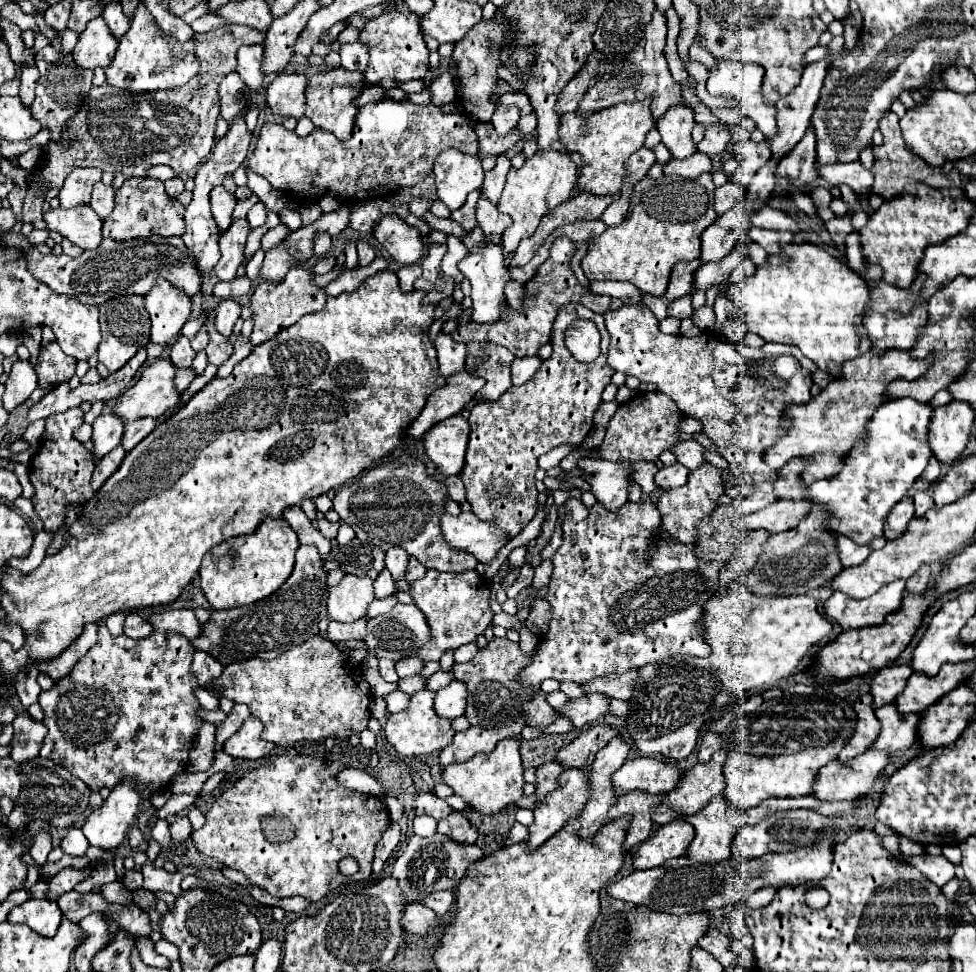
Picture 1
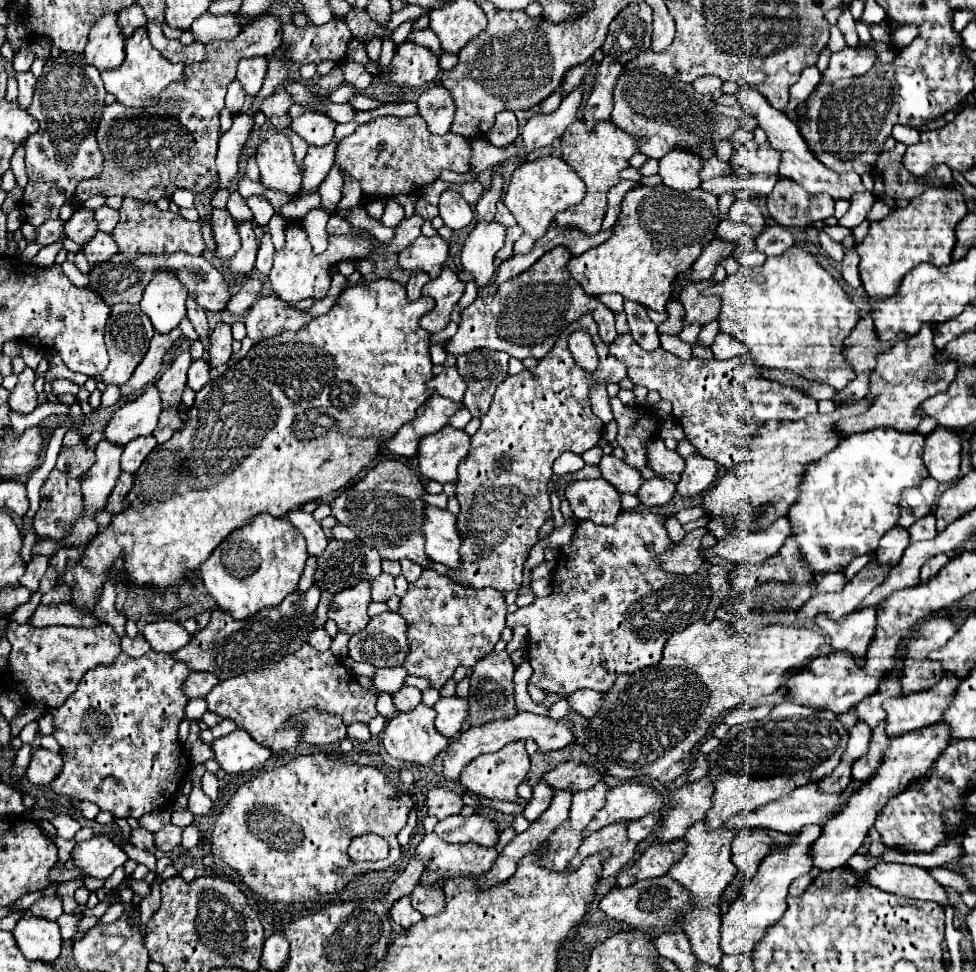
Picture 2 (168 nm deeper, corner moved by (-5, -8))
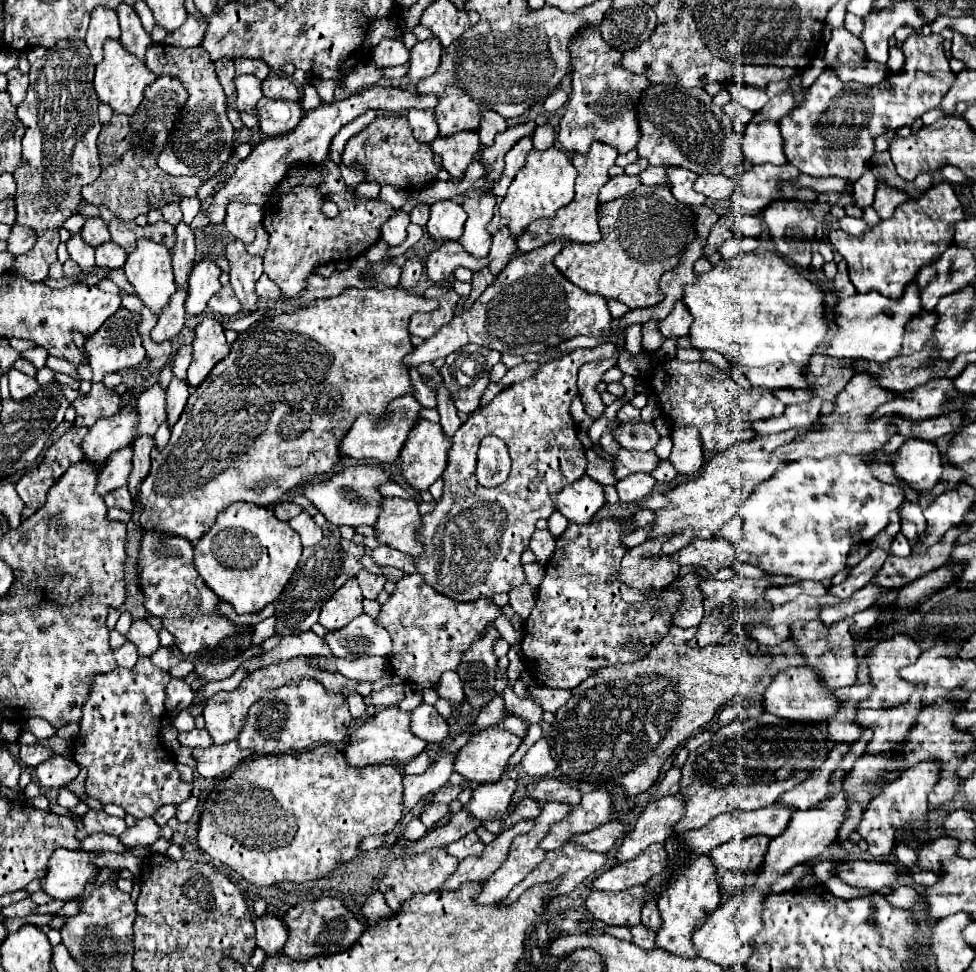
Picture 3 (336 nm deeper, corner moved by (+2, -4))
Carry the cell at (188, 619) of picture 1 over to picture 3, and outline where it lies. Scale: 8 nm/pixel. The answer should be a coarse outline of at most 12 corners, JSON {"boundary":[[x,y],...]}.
{"boundary":[[146,620],[132,622],[126,640],[138,656],[152,656],[158,632]]}

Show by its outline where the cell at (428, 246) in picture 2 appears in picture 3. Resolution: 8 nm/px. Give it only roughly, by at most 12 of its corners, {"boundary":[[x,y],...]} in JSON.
{"boundary":[[442,242],[428,256],[434,284],[446,282],[458,266],[478,272],[490,258],[470,256],[458,242]]}

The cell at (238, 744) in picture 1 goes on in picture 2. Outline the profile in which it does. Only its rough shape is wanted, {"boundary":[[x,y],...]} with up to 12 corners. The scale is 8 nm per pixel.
{"boundary":[[245,730],[217,738],[211,748],[229,774],[259,768],[271,750]]}

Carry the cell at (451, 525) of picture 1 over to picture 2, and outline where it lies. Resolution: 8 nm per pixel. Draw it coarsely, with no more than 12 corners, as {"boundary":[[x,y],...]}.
{"boundary":[[427,506],[425,552],[451,570],[465,542],[457,518]]}

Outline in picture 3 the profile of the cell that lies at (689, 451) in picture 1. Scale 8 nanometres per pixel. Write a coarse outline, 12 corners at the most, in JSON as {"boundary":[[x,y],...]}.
{"boundary":[[620,450],[614,460],[614,478],[632,472],[650,474],[658,456],[654,450]]}

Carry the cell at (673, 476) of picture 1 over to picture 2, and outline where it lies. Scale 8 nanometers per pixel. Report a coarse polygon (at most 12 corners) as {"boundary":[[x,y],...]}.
{"boundary":[[667,478],[643,482],[639,500],[645,506],[663,506],[675,494]]}

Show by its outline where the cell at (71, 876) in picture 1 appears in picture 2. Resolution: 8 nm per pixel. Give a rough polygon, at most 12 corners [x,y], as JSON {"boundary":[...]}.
{"boundary":[[43,896],[31,906],[37,918],[57,920],[63,914],[61,896]]}

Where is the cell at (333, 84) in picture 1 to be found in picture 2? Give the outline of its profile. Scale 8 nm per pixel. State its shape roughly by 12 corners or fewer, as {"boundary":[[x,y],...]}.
{"boundary":[[293,104],[291,130],[307,144],[325,146],[337,122],[311,106]]}

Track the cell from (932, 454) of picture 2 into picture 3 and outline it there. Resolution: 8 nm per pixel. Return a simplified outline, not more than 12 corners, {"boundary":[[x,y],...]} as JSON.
{"boundary":[[908,438],[892,460],[896,480],[916,492],[942,476],[934,442]]}

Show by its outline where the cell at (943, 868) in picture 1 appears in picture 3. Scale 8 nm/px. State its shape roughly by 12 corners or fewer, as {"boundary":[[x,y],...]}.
{"boundary":[[838,860],[834,876],[854,888],[880,890],[898,880],[894,866]]}

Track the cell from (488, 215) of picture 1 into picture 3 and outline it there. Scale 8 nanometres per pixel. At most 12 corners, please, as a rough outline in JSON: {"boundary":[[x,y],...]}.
{"boundary":[[508,228],[492,236],[490,270],[494,276],[506,268],[516,250]]}

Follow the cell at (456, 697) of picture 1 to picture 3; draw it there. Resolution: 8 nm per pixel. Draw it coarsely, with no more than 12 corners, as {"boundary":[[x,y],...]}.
{"boundary":[[430,704],[412,712],[410,730],[430,744],[446,740],[448,722]]}

